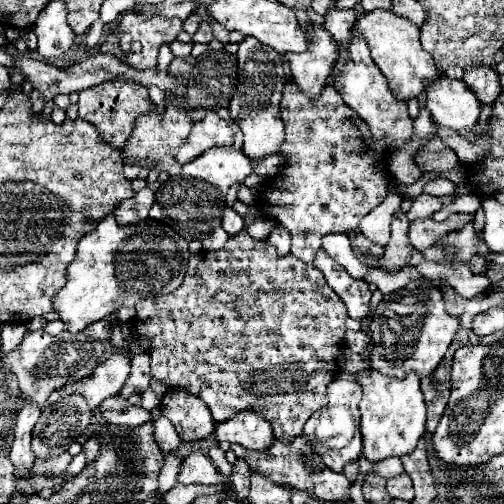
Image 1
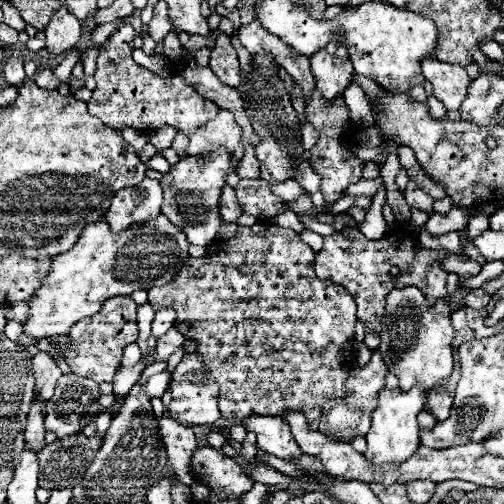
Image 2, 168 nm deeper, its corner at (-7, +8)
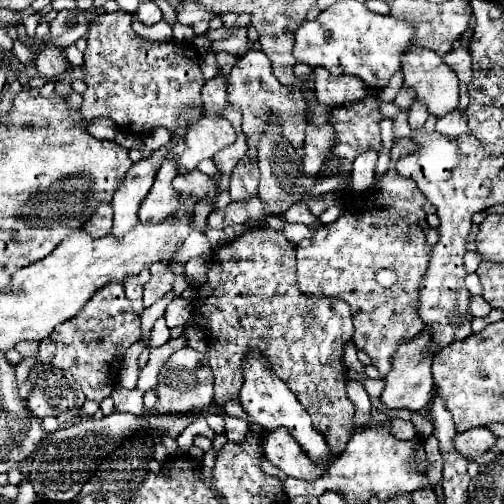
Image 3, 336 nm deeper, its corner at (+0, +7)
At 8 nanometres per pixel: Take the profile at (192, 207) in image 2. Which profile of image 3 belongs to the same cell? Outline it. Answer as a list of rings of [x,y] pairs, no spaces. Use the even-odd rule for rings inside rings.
[[[174,159],[164,161],[164,165],[158,169],[152,189],[148,191],[146,199],[140,203],[138,219],[140,223],[160,223],[174,215],[176,209],[180,209],[178,193],[172,189],[172,179],[178,173],[178,165]]]

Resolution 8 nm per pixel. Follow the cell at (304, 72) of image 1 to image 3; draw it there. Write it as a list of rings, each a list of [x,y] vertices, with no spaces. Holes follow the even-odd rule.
[[[316,67],[316,85],[314,93],[318,103],[328,107],[348,107],[356,101],[362,101],[368,95],[368,87],[362,79],[352,75],[330,75],[324,67]]]

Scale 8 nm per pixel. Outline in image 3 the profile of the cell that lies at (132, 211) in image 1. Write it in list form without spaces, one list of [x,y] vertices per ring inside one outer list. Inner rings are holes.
[[[100,205],[94,211],[94,215],[88,219],[88,225],[84,229],[94,239],[108,235],[112,229],[112,205]]]

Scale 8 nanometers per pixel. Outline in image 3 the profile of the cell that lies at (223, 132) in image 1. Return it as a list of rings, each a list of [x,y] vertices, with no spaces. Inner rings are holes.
[[[200,117],[184,137],[186,151],[178,157],[178,165],[184,173],[192,171],[202,159],[212,159],[220,149],[236,141],[234,127],[224,117]]]

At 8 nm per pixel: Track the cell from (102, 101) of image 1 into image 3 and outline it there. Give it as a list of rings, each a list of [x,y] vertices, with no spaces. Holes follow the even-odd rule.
[[[114,11],[98,15],[90,23],[88,47],[84,51],[84,77],[88,85],[80,115],[84,119],[106,117],[120,129],[128,129],[132,135],[146,135],[152,127],[176,129],[182,109],[200,107],[200,91],[204,75],[198,65],[198,51],[194,45],[168,41],[156,43],[144,39],[132,29],[132,15]]]

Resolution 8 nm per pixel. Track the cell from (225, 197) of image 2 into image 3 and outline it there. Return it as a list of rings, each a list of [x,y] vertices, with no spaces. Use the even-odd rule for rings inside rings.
[[[198,169],[190,171],[188,175],[178,175],[178,179],[172,181],[172,187],[174,187],[178,193],[192,193],[192,195],[196,195],[198,199],[202,199],[202,197],[206,197],[206,195],[210,195],[210,197],[214,199],[214,197],[218,195],[214,181],[212,181],[208,175],[200,173]]]

